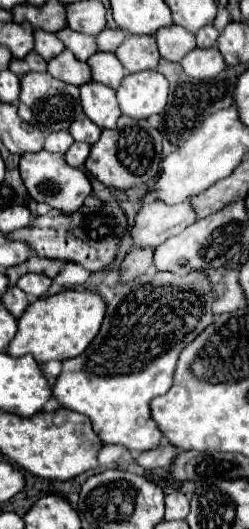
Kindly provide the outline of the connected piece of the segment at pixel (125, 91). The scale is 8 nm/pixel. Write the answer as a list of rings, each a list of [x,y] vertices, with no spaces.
[[[140,71],[130,73],[122,79],[118,87],[118,103],[124,115],[130,115],[132,119],[148,119],[154,113],[162,113],[168,99],[168,81],[158,71]]]

